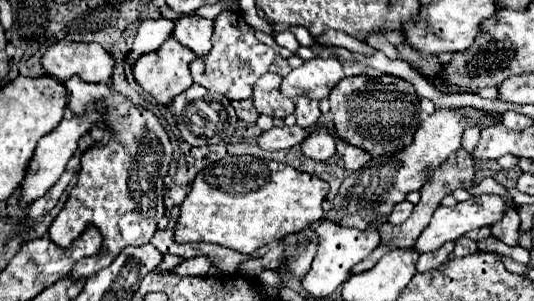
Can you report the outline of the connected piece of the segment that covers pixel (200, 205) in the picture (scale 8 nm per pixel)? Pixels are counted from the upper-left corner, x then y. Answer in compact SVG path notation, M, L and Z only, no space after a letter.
M253 155L225 157L199 171L193 179L191 191L179 207L175 241L205 241L249 255L271 241L319 221L323 217L321 203L327 193L329 185L325 181L289 165Z

